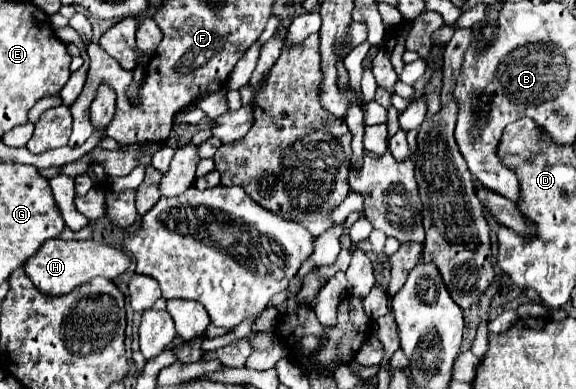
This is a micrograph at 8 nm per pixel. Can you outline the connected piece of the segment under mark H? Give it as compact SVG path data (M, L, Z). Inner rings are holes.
M53 238L41 244L41 248L25 260L23 270L37 286L39 292L47 296L63 296L69 294L73 288L89 282L95 276L103 276L107 280L115 280L129 268L131 260L125 256L123 250L113 248L109 244L101 244L97 240L61 240Z

